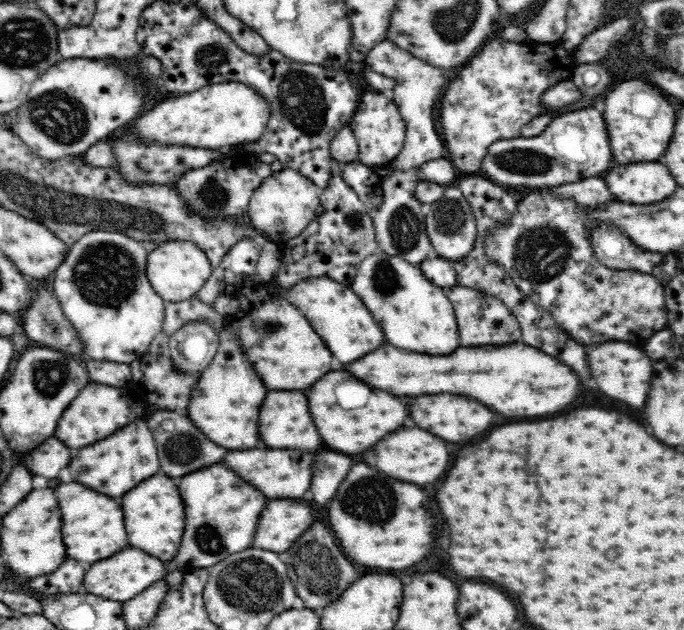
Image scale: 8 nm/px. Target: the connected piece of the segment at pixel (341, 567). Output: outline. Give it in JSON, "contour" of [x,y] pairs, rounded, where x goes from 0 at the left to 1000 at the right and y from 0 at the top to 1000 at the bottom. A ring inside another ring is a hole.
{"contour":[[[459,825],[459,832],[436,854],[436,860],[430,860],[430,867],[412,879],[415,895],[421,895],[421,914],[428,933],[443,951],[447,965],[472,968],[475,962],[493,954],[497,943],[526,917],[526,908],[520,905],[523,900],[509,892],[500,876],[503,873],[494,870],[491,854],[480,844],[480,838]]]}

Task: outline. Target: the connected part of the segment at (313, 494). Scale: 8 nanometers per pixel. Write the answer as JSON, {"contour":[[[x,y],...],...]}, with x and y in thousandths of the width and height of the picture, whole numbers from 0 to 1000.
{"contour":[[[468,717],[456,740],[456,762],[447,784],[462,797],[480,797],[515,743],[515,730],[494,717]]]}

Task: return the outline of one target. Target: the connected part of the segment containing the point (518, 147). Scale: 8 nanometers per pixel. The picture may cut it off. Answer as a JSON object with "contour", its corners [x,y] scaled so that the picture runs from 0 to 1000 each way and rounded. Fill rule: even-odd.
{"contour":[[[854,171],[833,181],[807,187],[792,213],[773,219],[757,216],[743,222],[725,222],[713,238],[700,276],[738,297],[807,297],[844,290],[883,276],[895,260],[895,238],[889,225],[889,206],[880,178],[871,171]]]}

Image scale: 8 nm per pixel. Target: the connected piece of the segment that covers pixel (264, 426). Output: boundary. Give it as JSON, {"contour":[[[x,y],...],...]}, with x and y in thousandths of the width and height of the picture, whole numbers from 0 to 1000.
{"contour":[[[421,619],[392,622],[389,635],[380,648],[377,683],[380,683],[380,698],[392,711],[404,711],[404,714],[450,714],[450,717],[459,717],[471,705],[468,689],[462,686],[462,676],[450,657],[450,635],[442,622],[421,622]]]}

